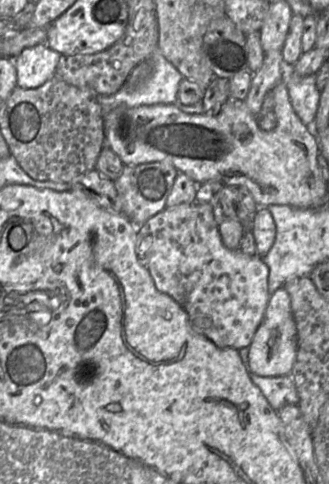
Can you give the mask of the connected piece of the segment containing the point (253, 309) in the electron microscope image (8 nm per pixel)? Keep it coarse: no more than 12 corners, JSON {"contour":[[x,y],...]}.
{"contour":[[208,203],[137,226],[156,288],[219,348],[249,347],[268,266]]}

